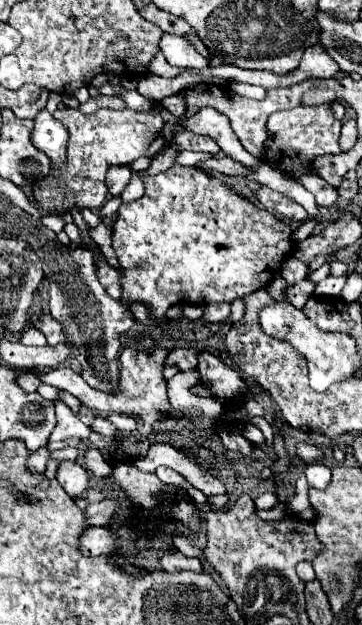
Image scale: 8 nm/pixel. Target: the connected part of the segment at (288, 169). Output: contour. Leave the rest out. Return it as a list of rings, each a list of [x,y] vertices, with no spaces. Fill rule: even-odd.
[[[298,105],[296,109],[278,111],[268,119],[268,163],[282,173],[306,173],[314,169],[310,167],[310,159],[314,155],[326,155],[326,153],[340,153],[338,137],[340,137],[342,123],[332,115],[330,105]]]

